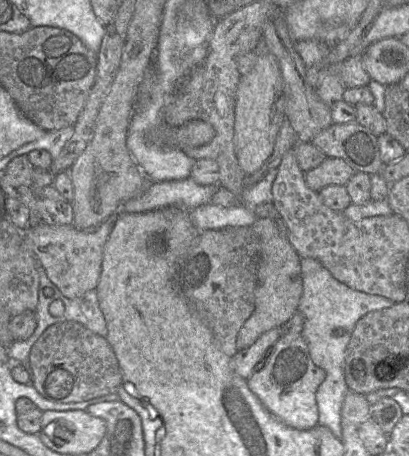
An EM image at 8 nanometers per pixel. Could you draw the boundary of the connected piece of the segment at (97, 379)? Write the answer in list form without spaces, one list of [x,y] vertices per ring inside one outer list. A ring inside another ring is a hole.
[[[75,321],[47,327],[32,345],[28,356],[30,384],[45,399],[74,403],[116,393],[122,381],[118,360],[106,337]]]

